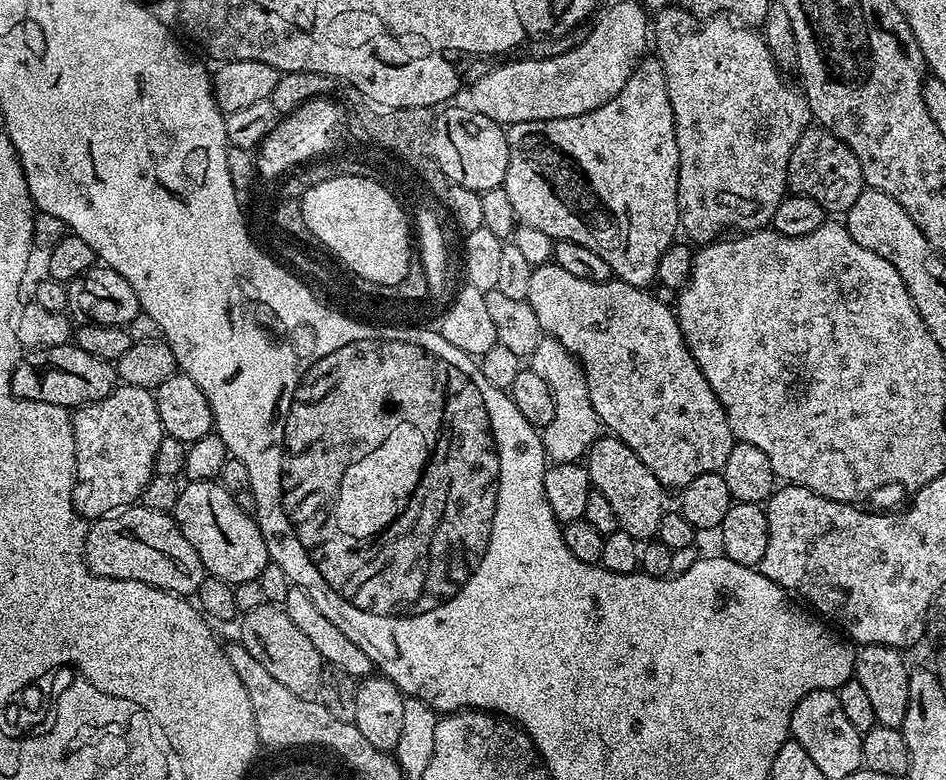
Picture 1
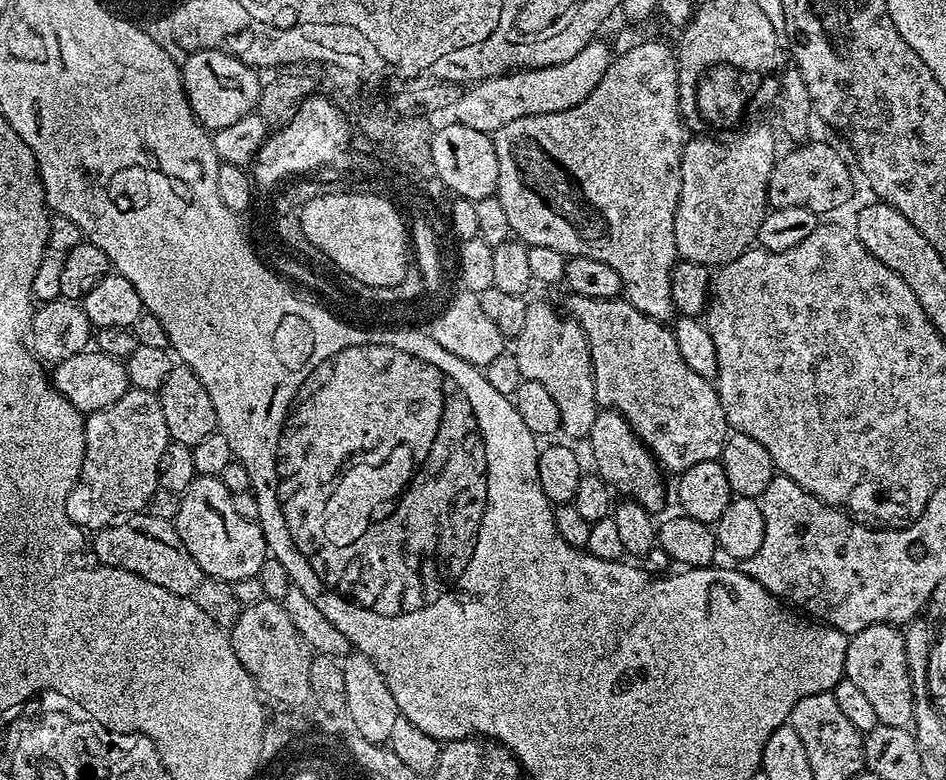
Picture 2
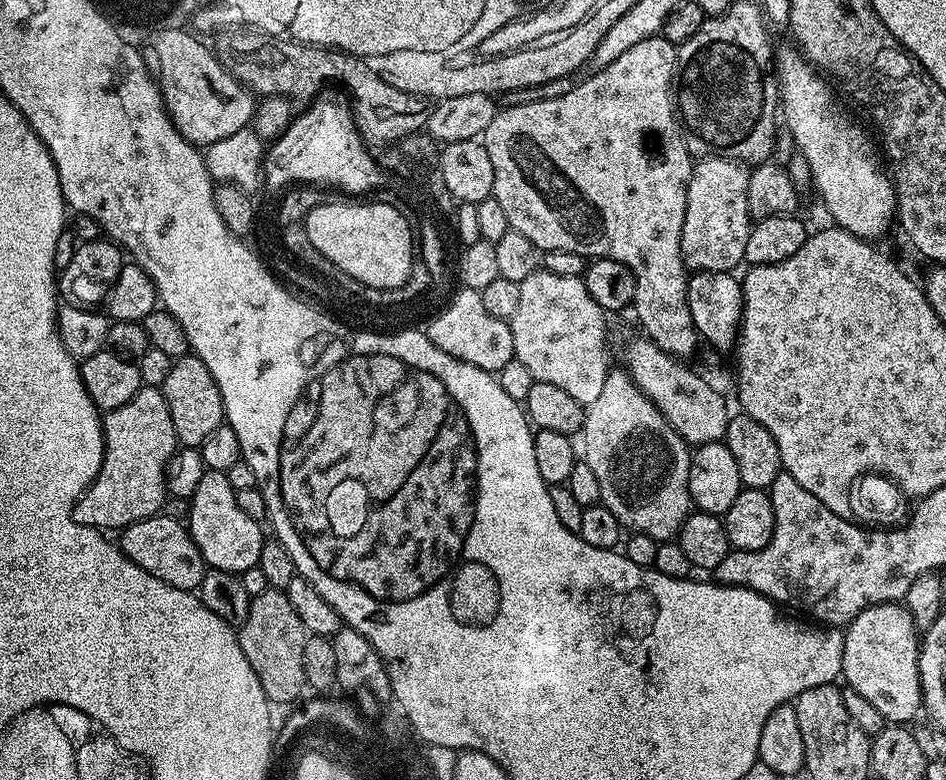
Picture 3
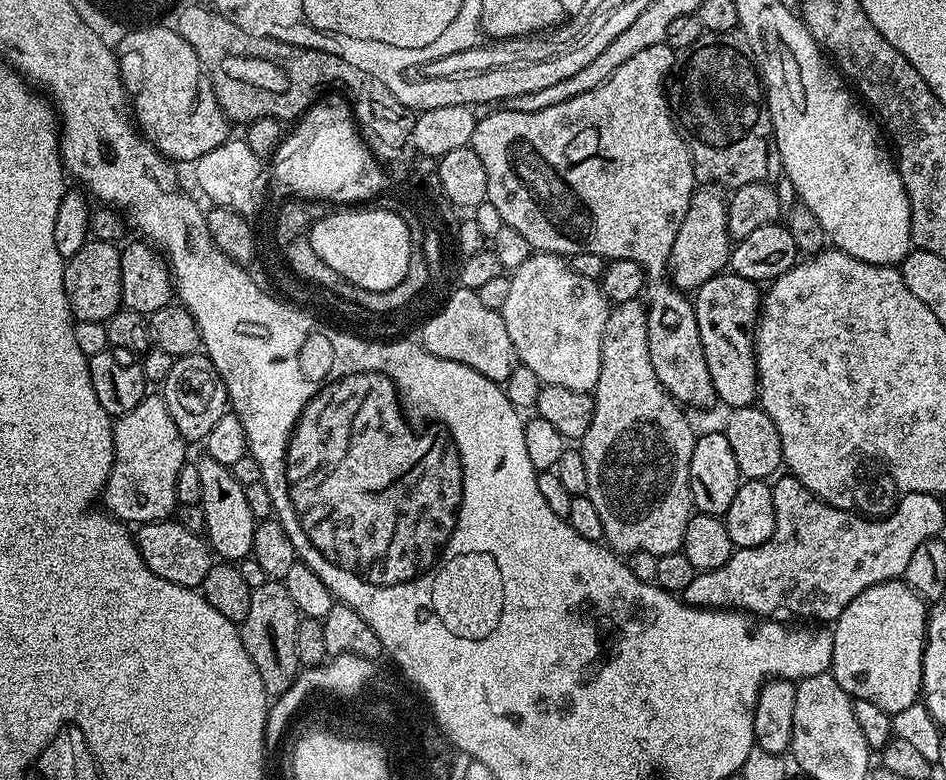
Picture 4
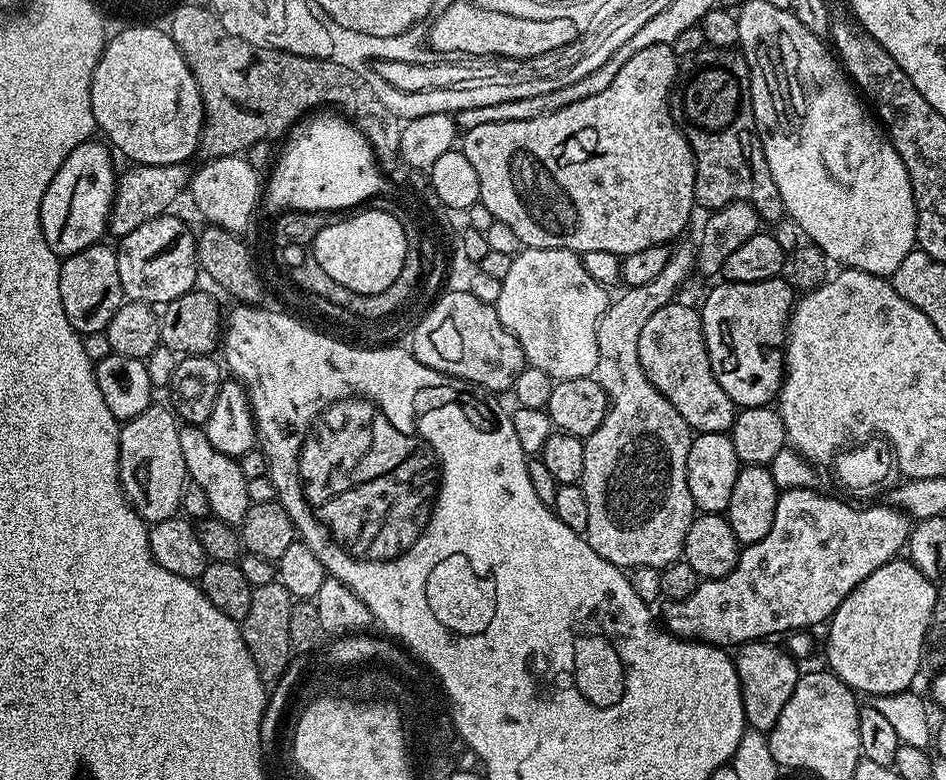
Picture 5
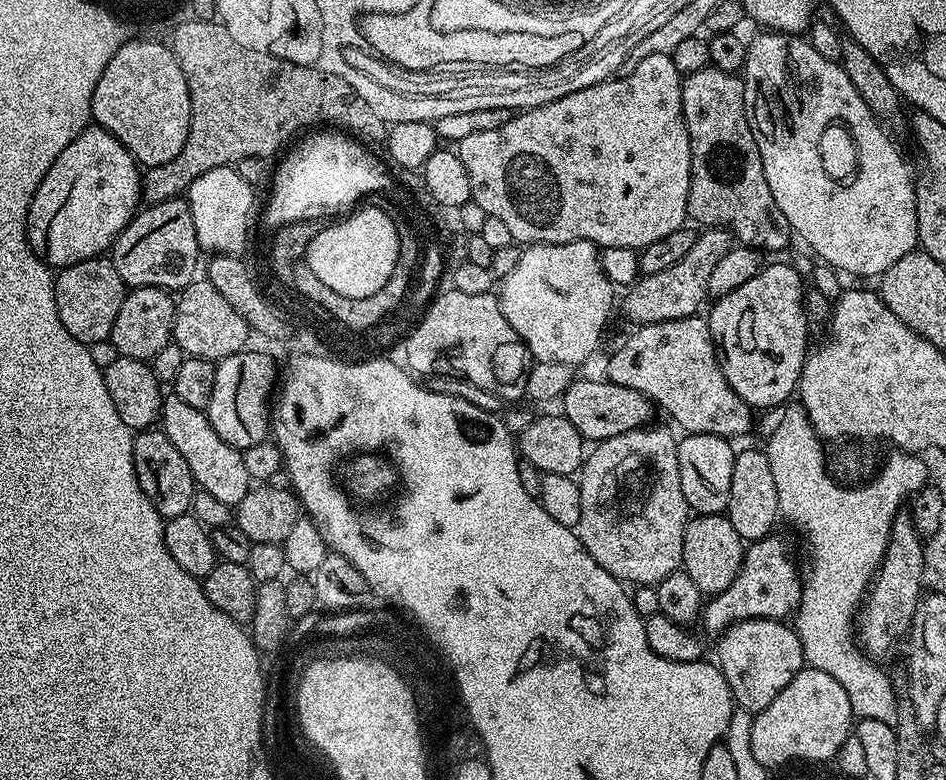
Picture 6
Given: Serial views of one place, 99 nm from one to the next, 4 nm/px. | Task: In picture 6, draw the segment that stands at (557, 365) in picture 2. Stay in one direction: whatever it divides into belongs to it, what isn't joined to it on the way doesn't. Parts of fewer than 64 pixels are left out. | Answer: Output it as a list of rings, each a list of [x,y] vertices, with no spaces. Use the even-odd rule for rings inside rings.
[[[575,240],[565,244],[533,244],[525,247],[518,258],[518,266],[503,277],[504,284],[498,288],[500,309],[510,322],[510,326],[528,347],[528,355],[533,361],[562,362],[579,366],[596,352],[604,323],[612,312],[612,292],[614,285],[608,281],[600,265],[600,252],[597,245],[588,240]]]

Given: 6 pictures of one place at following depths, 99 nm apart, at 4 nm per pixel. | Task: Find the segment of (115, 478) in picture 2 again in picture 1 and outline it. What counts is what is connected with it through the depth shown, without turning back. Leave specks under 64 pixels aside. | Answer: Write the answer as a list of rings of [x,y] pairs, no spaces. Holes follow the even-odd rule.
[[[121,383],[106,398],[90,402],[85,408],[72,412],[72,429],[76,447],[76,487],[72,505],[85,521],[115,514],[139,501],[146,482],[154,475],[154,454],[158,454],[158,442],[164,437],[162,418],[158,418],[156,397],[151,391]]]

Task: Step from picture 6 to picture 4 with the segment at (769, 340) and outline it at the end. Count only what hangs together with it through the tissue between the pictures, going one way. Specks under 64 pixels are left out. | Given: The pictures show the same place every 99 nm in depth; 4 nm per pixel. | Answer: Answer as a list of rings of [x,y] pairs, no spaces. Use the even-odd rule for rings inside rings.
[[[721,274],[710,278],[710,282],[702,282],[702,286],[696,289],[694,293],[694,307],[696,309],[696,317],[698,318],[698,334],[700,335],[700,347],[704,350],[706,358],[706,366],[710,370],[710,378],[714,382],[714,390],[716,391],[717,401],[722,405],[725,404],[725,409],[749,407],[757,399],[758,396],[758,377],[756,374],[756,326],[760,319],[760,310],[762,307],[762,292],[757,281],[747,280],[735,274]]]

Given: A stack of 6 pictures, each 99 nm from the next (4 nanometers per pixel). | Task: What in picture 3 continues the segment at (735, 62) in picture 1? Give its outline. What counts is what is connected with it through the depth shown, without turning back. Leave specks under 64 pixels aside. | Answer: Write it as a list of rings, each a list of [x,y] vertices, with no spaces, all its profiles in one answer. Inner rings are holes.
[[[713,154],[695,161],[686,190],[686,218],[682,222],[684,267],[702,272],[732,272],[741,267],[746,254],[746,238],[754,223],[746,190],[749,169],[739,160]]]

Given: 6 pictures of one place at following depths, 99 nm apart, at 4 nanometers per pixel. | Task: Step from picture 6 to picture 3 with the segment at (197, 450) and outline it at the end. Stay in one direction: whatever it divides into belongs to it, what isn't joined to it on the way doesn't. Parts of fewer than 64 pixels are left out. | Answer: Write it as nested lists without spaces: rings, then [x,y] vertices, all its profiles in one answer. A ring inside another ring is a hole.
[[[205,470],[189,503],[186,527],[208,568],[239,574],[259,565],[266,533],[236,500],[238,494],[230,486],[227,472]]]

